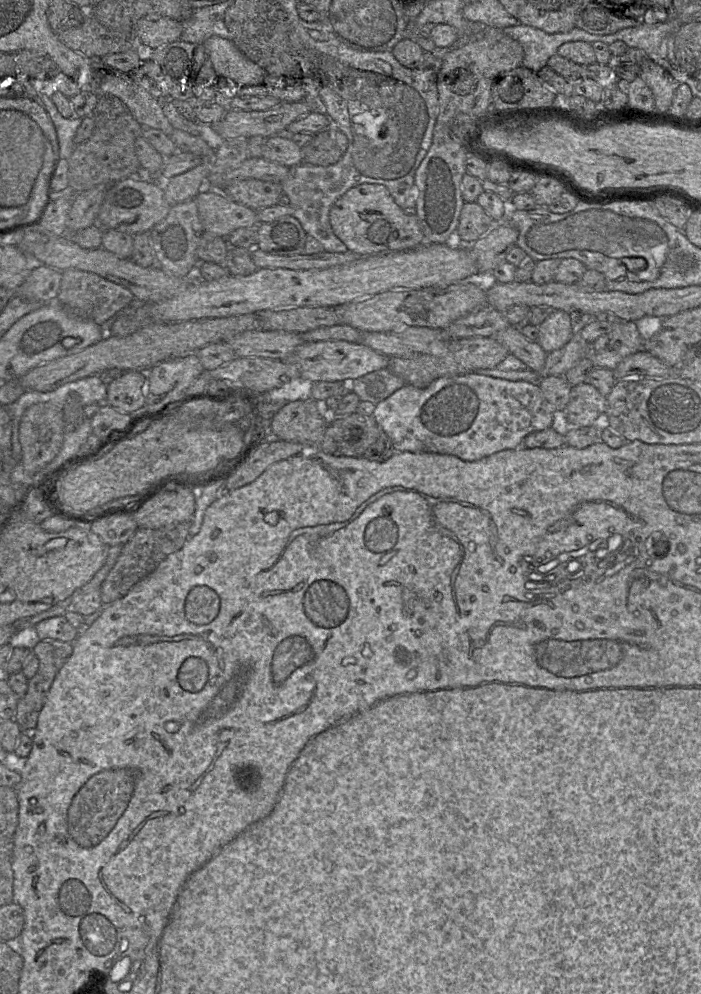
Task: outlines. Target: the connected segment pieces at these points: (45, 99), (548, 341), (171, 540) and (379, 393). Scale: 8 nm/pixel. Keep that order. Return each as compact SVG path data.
M43 89L37 100L43 105L53 121L57 131L61 159L70 158L76 146L75 135L81 125L82 118L68 119L63 117L51 98L51 89Z
M555 309L539 326L538 343L547 352L562 348L573 336L570 313Z
M190 521L169 525L160 529L138 528L122 546L122 550L105 580L100 586L103 605L108 605L125 596L131 588L156 569L169 554L179 550L189 537Z
M383 368L350 381L348 391L356 393L360 400L376 405L405 384L401 377Z

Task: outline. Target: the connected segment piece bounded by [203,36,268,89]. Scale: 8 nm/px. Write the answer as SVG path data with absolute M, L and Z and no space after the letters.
M211 36L204 41L203 47L217 76L232 79L239 89L263 84L268 76L263 68L247 58L229 39Z

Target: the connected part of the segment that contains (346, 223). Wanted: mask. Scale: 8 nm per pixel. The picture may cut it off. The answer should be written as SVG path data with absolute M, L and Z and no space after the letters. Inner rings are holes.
M364 183L350 188L333 204L329 220L334 234L348 250L363 256L409 250L425 243L417 215L402 209L381 184Z

